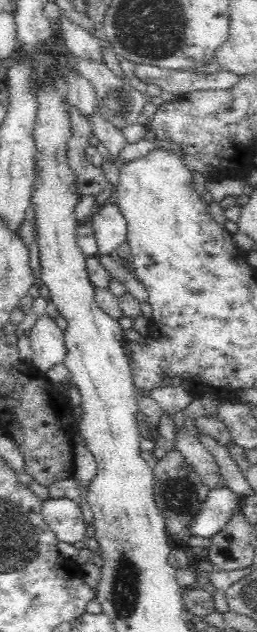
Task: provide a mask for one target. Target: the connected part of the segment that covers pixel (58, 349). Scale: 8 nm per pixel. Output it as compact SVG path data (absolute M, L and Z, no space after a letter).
M43 315L29 331L30 348L33 360L31 364L43 373L54 366L64 364L66 342L64 334L49 315Z

